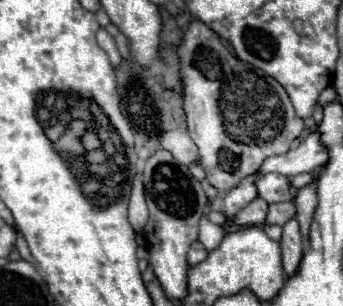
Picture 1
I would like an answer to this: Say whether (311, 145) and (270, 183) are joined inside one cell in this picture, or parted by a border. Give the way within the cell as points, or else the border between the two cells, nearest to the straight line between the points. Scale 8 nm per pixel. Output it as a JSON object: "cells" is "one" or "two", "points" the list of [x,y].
{"cells":"two","points":[[259,173],[263,174],[275,172],[287,176],[289,179],[291,179]]}

